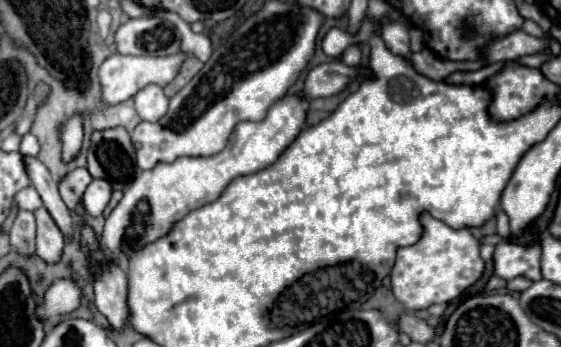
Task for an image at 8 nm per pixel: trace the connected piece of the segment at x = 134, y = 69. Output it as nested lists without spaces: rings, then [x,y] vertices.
[[[180,51],[176,55],[168,55],[168,57],[130,57],[130,55],[116,53],[116,55],[108,57],[100,67],[100,83],[102,83],[104,99],[110,105],[114,105],[114,103],[134,97],[136,91],[144,89],[150,83],[166,87],[180,73],[184,59],[188,59],[188,53],[184,53],[184,51]]]

